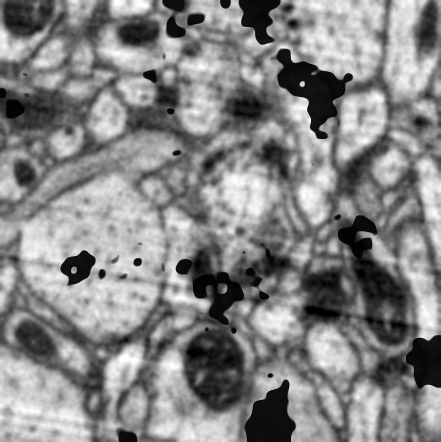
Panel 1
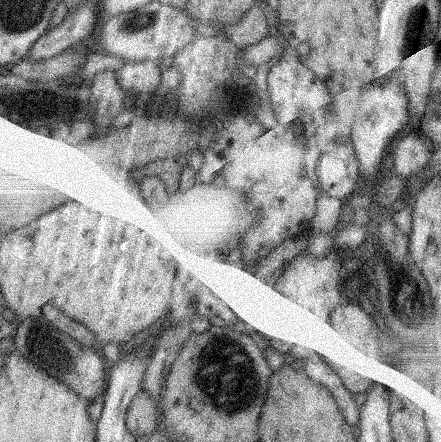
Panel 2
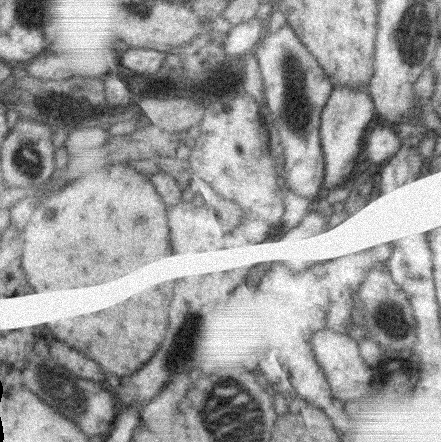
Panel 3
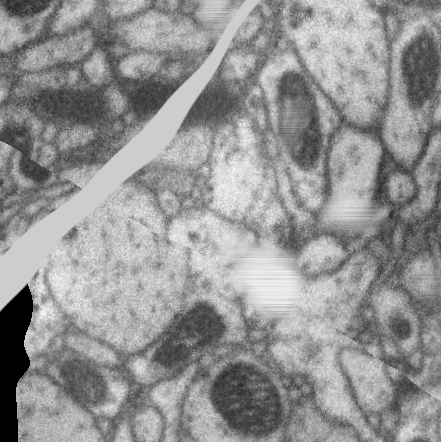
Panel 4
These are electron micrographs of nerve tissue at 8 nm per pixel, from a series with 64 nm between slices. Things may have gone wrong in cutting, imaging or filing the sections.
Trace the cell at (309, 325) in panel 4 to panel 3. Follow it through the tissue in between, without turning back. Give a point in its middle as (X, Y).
(287, 311)

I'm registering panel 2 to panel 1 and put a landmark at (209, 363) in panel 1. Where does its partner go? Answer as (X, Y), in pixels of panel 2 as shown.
(218, 364)

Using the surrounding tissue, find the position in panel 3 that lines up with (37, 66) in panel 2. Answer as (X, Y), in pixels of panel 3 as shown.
(48, 66)

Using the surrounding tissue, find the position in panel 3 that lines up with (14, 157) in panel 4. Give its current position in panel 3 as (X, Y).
(7, 148)

